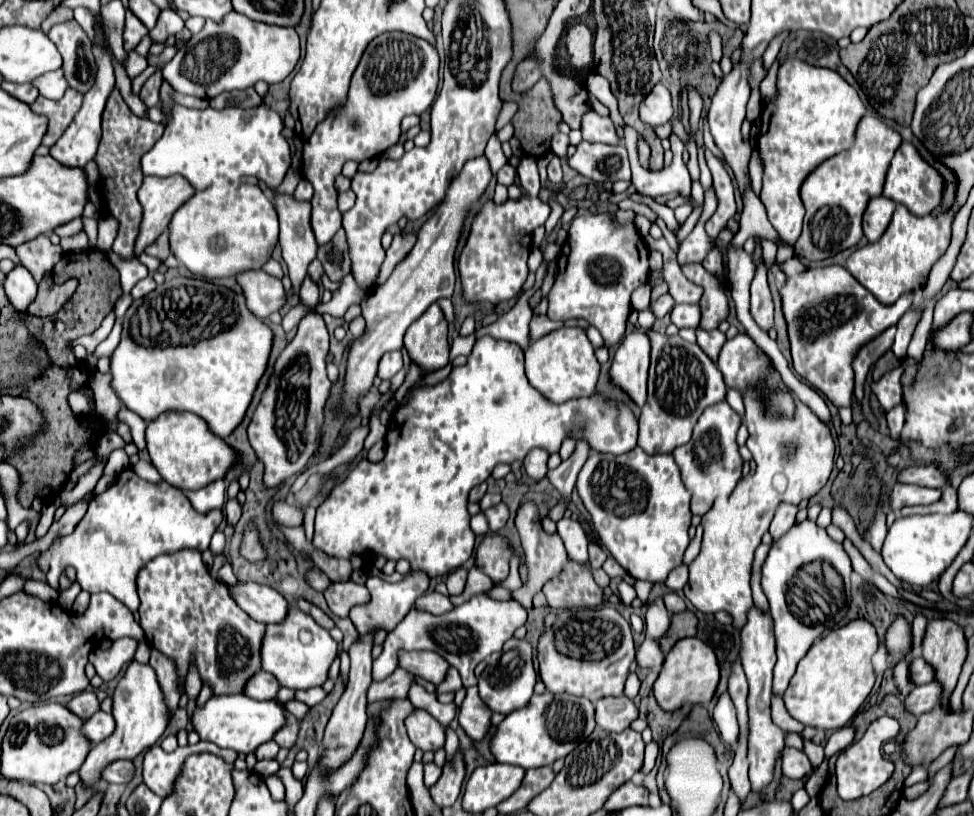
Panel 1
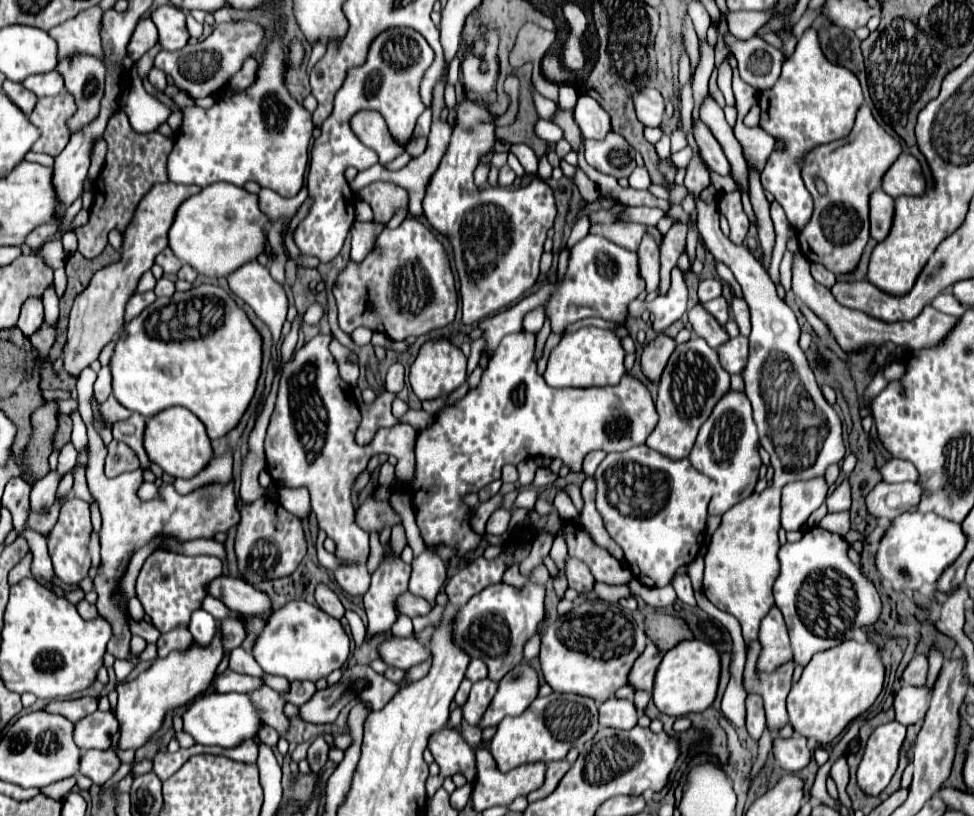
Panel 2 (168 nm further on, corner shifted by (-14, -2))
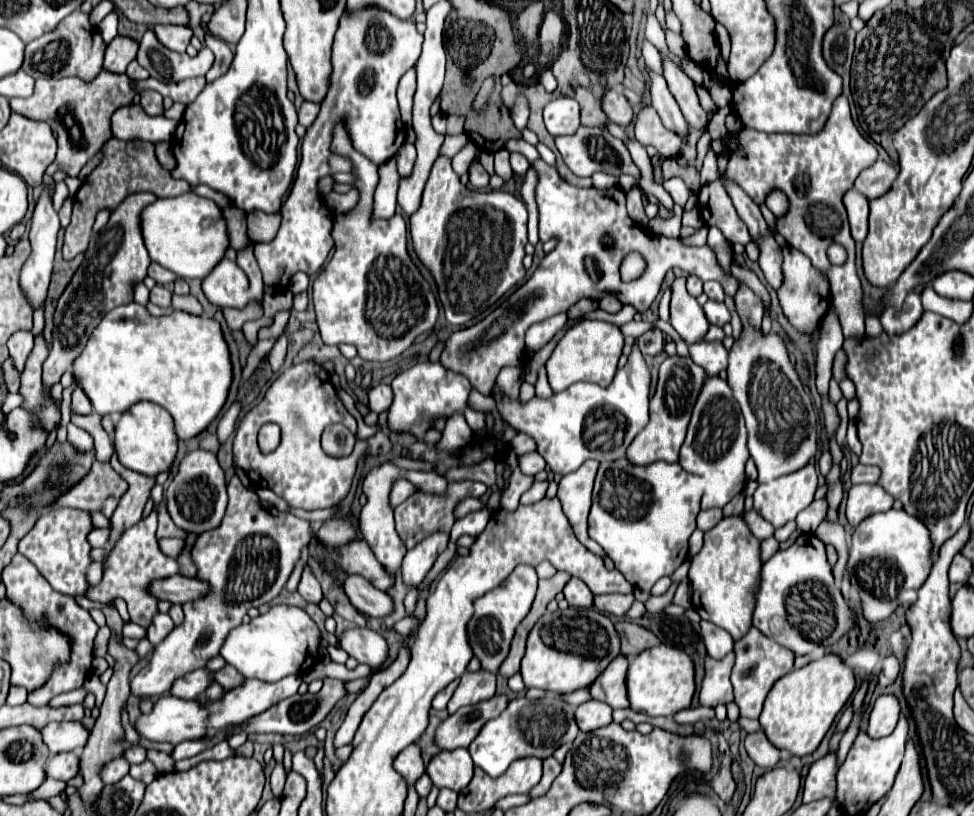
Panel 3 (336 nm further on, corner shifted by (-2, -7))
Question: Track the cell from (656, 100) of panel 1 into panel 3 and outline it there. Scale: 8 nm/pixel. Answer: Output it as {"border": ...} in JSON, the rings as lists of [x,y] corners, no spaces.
{"border":[[[622,85],[606,91],[606,95],[602,99],[602,109],[610,117],[610,121],[614,121],[614,123],[618,123],[622,127],[626,127],[628,123],[632,123],[632,119],[634,119],[632,105],[624,97],[624,87]]]}

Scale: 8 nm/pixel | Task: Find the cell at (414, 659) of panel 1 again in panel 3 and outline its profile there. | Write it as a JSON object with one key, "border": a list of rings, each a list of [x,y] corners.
{"border":[[[348,629],[340,637],[342,649],[358,663],[380,667],[388,659],[386,639],[372,629]]]}

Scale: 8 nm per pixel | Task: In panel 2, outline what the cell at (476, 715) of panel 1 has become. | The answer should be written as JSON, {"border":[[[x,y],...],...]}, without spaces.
{"border":[[[484,678],[484,680],[478,680],[472,684],[470,696],[468,696],[466,704],[462,706],[462,716],[468,724],[476,726],[478,718],[482,716],[482,712],[486,712],[488,704],[492,702],[496,690],[498,690],[498,684],[492,682],[490,678]]]}

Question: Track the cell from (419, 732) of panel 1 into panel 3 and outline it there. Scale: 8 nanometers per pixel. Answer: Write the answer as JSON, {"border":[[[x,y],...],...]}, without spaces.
{"border":[[[468,749],[440,751],[426,765],[426,773],[436,787],[448,787],[454,791],[464,789],[472,779],[474,763]]]}

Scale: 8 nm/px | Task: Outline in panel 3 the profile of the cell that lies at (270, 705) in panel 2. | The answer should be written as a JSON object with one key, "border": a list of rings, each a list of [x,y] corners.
{"border":[[[226,665],[224,669],[216,671],[214,675],[216,675],[216,681],[222,685],[224,691],[236,689],[236,687],[240,687],[240,685],[244,683],[244,677],[242,677],[242,675],[232,667],[232,665]]]}

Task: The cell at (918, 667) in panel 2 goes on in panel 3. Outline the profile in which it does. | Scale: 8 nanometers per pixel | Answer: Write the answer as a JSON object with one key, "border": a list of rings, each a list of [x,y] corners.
{"border":[[[894,655],[886,657],[886,659],[884,659],[884,665],[882,665],[882,671],[880,671],[878,685],[880,685],[880,687],[888,687],[888,685],[892,685],[892,683],[898,679],[900,673],[902,673],[900,661],[898,661]]]}

